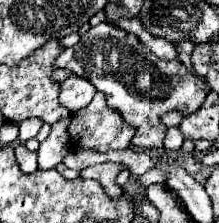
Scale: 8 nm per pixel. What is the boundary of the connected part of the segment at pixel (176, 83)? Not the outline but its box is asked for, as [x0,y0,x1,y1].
[54,23,188,149]

